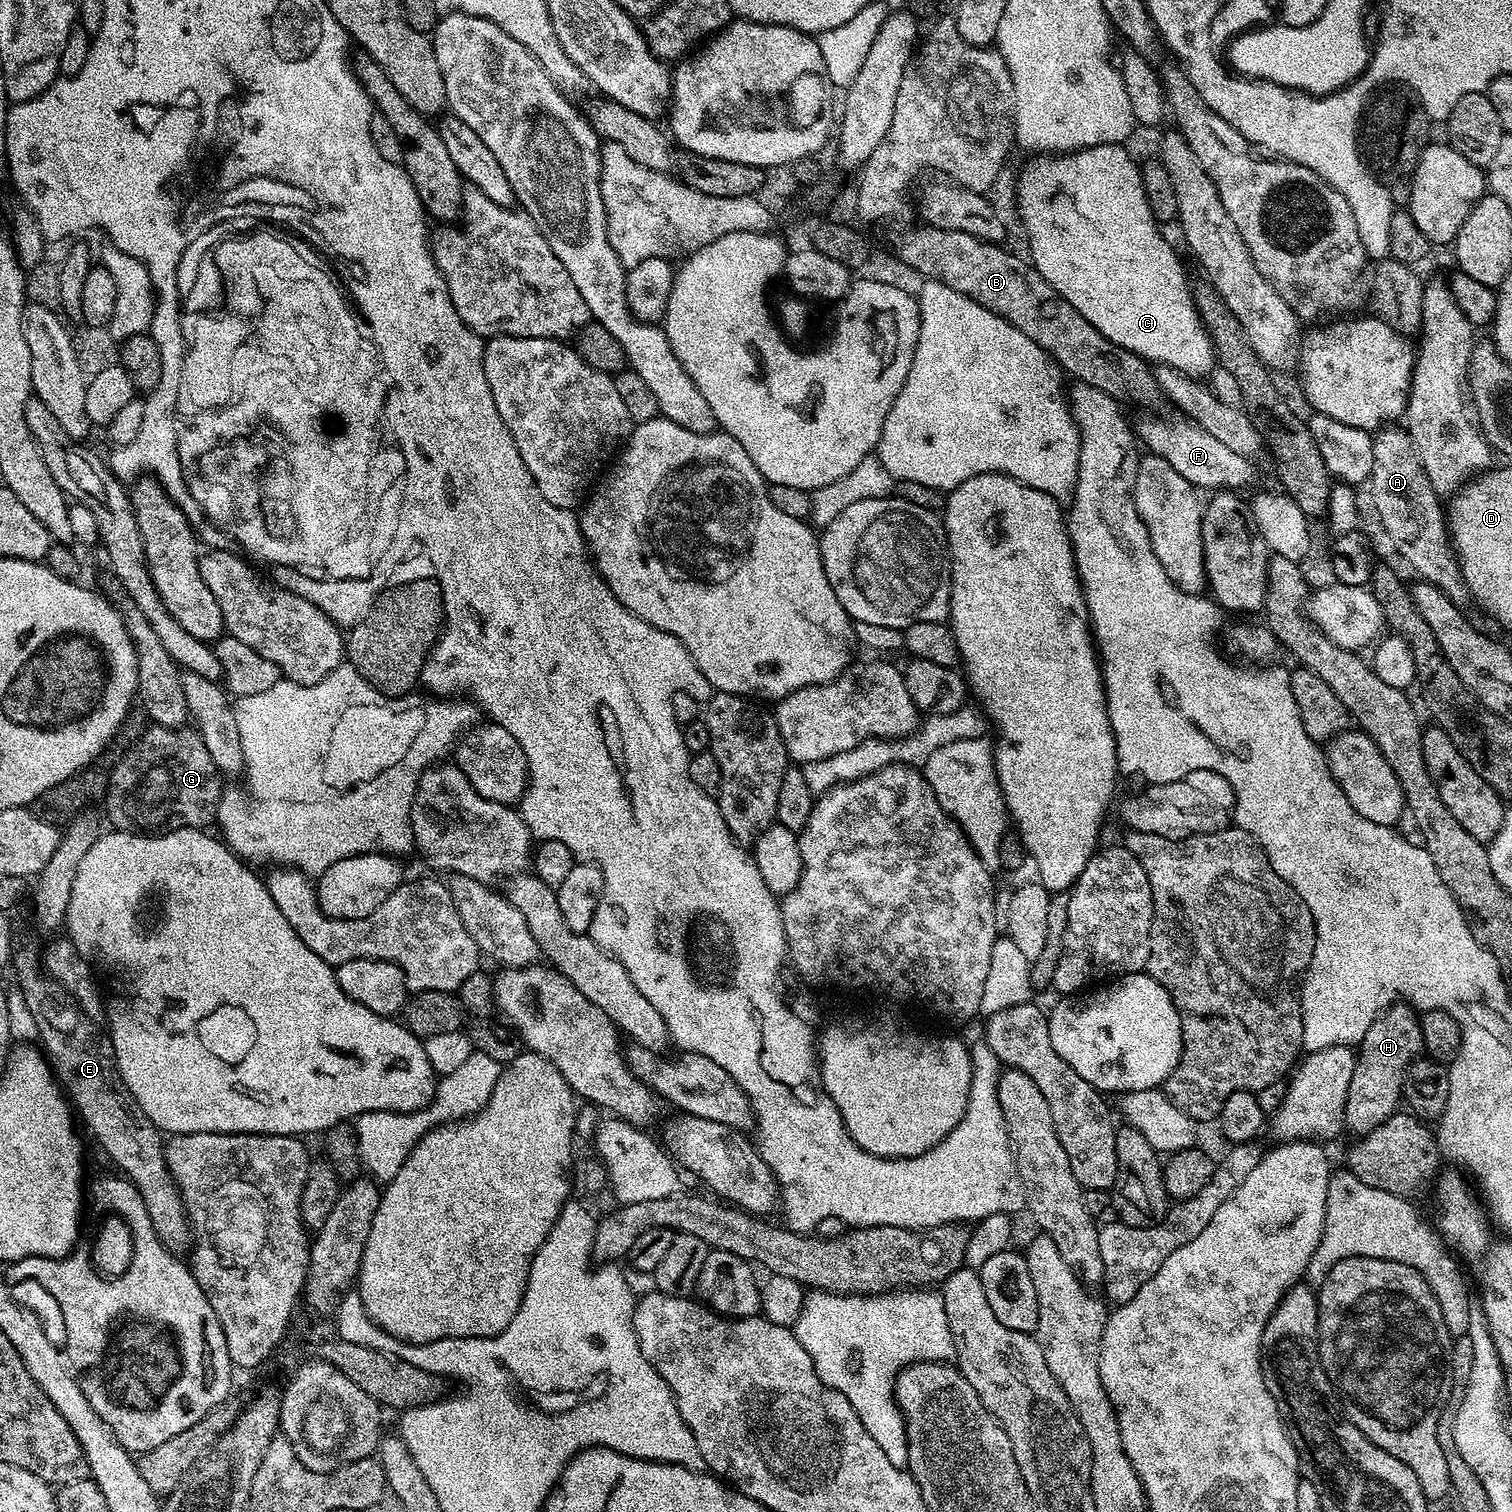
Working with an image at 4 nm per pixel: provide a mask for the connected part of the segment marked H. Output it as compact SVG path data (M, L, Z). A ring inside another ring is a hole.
M1407 1002L1392 1004L1366 1030L1356 1052L1354 1078L1350 1078L1348 1101L1344 1111L1344 1127L1359 1138L1374 1126L1386 1122L1402 1104L1404 1080L1408 1067L1421 1055L1424 1048L1424 1030L1417 1009Z

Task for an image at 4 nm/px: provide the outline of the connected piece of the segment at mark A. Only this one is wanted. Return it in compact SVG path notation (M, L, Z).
M1400 426L1381 427L1372 438L1374 466L1372 467L1370 485L1372 484L1372 504L1376 507L1376 516L1380 519L1385 534L1392 539L1397 554L1420 575L1417 577L1423 583L1432 584L1438 590L1442 590L1442 594L1446 594L1446 598L1450 598L1450 602L1464 606L1464 603L1469 603L1470 600L1468 587L1464 584L1464 576L1460 573L1459 561L1450 545L1446 508L1442 503L1442 497L1436 493L1430 478L1426 476L1422 462L1418 462L1418 454L1414 450L1407 431L1403 427L1396 427Z

